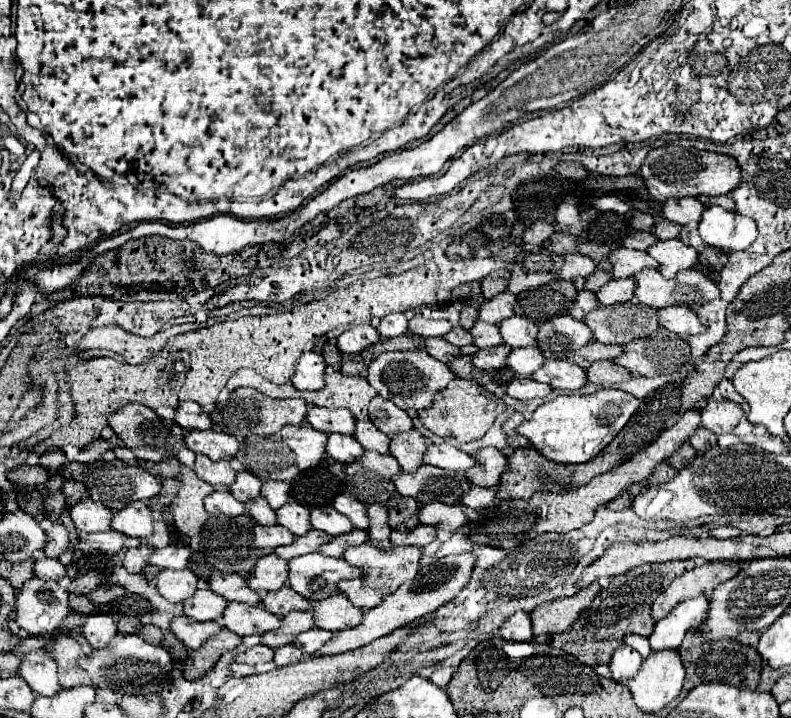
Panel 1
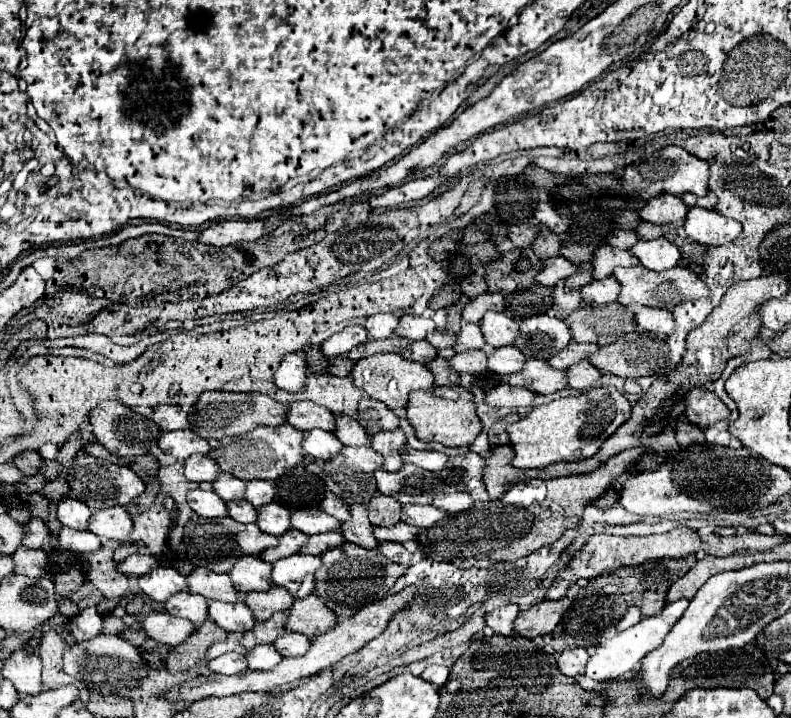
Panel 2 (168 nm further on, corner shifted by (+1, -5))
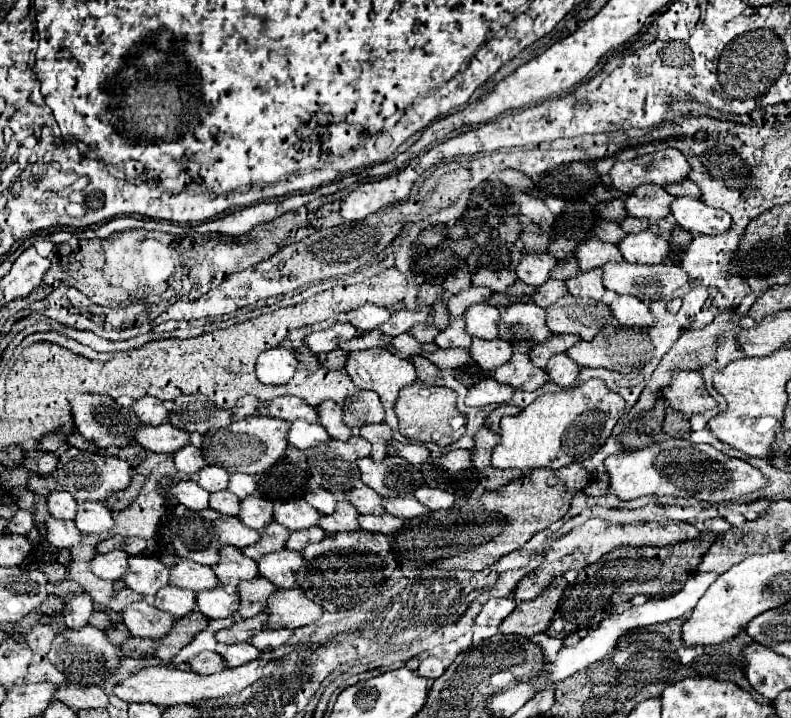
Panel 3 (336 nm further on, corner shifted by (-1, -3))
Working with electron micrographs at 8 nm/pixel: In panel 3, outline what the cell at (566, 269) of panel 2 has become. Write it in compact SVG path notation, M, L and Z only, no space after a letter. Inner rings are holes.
M525 254L521 264L515 268L519 280L533 284L533 286L543 286L551 274L551 270L557 266L557 258L553 258L551 254Z

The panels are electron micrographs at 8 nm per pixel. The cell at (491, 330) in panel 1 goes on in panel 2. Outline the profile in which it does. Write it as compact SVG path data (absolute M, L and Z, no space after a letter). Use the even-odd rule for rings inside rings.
M461 320L461 332L457 334L453 350L465 352L465 350L471 350L471 348L483 348L483 346L485 346L485 340L483 340L481 328L477 324Z

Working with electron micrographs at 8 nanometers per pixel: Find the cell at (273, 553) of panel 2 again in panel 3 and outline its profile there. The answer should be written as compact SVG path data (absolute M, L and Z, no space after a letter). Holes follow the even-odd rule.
M277 522L269 524L269 528L261 530L261 540L257 544L253 544L253 546L247 546L243 550L243 554L253 558L253 560L259 560L265 554L281 552L281 550L285 550L285 542L287 542L289 534L291 534L291 530L287 530L285 526L281 526Z

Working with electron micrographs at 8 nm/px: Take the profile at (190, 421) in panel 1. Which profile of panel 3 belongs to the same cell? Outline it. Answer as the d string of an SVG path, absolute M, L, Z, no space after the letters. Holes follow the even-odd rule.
M143 396L133 404L133 410L141 418L143 424L161 426L161 424L169 422L169 408L165 406L165 402L157 400L157 398Z

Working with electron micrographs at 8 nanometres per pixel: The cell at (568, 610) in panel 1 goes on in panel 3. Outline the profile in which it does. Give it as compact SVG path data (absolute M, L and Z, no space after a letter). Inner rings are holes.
M565 578L553 580L553 584L549 584L545 594L537 596L537 600L519 602L517 608L501 622L499 630L503 634L521 634L521 636L545 632L567 586L569 584Z

